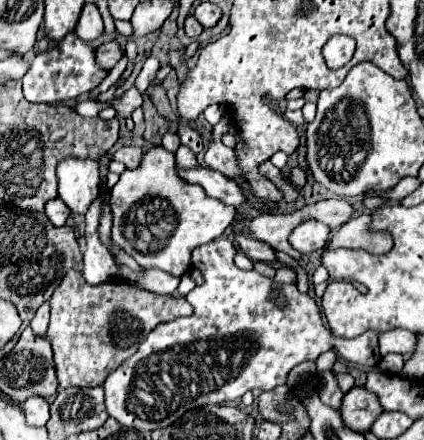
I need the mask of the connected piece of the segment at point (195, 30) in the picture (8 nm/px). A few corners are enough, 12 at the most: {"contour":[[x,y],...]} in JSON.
{"contour":[[188,16],[184,30],[188,38],[198,38],[204,28],[194,16]]}

